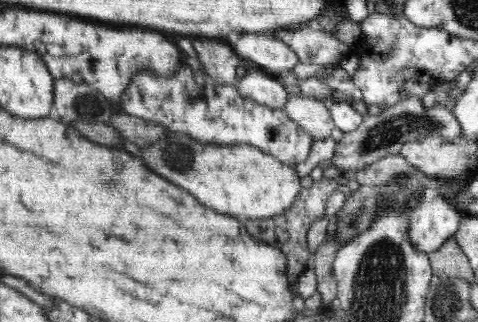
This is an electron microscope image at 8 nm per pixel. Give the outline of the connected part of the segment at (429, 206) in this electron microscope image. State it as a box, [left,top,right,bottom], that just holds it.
[409,194,462,254]

